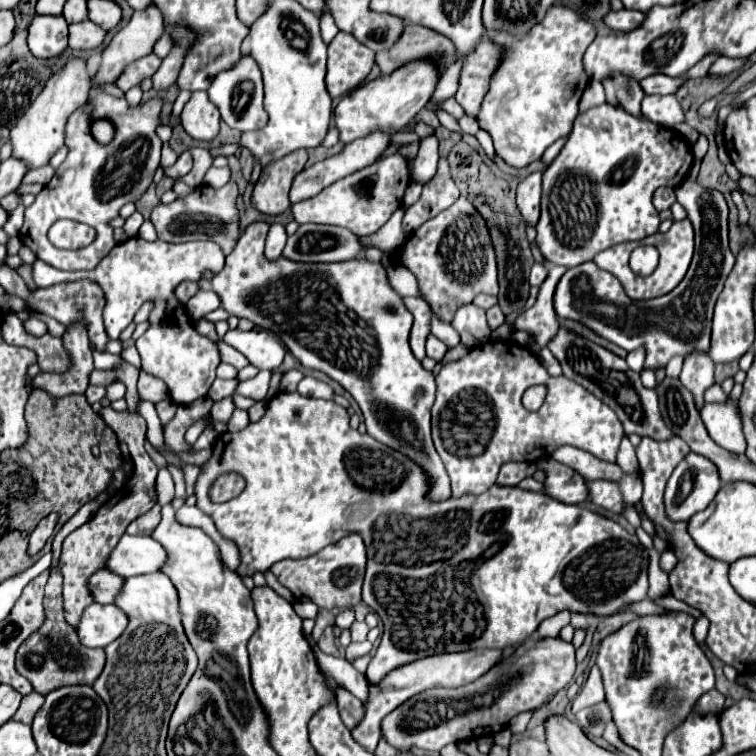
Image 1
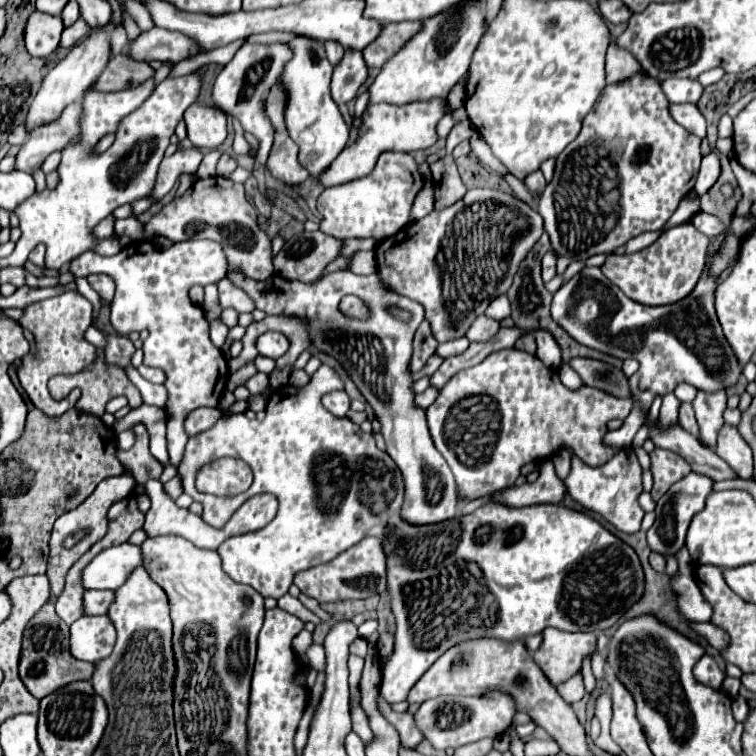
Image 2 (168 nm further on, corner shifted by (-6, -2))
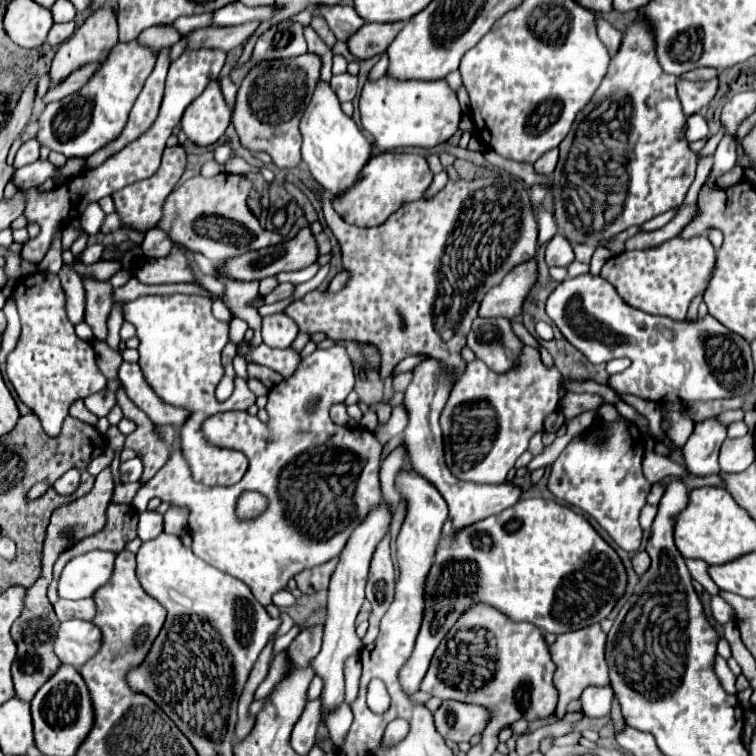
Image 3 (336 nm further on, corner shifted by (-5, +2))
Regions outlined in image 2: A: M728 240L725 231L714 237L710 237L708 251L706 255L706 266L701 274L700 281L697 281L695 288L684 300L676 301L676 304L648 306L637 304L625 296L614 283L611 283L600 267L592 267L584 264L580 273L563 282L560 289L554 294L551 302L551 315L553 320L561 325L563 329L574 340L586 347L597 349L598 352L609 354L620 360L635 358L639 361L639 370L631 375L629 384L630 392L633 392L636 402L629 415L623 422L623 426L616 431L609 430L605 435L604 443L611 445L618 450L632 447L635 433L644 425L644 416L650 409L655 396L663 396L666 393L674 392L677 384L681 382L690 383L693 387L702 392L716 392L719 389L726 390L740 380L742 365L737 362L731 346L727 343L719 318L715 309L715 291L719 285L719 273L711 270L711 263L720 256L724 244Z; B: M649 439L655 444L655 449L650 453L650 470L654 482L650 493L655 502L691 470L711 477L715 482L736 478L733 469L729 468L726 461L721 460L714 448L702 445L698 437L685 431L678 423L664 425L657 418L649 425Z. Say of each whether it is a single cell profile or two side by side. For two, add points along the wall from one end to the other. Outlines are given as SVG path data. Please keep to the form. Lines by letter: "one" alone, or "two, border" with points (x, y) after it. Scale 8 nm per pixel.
A: one
B: two, border (655, 447), (658, 446), (676, 452), (688, 463), (691, 469)

